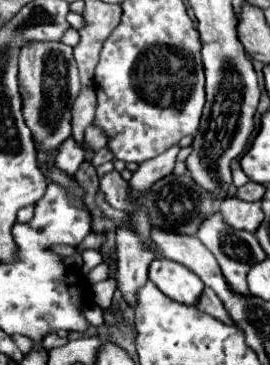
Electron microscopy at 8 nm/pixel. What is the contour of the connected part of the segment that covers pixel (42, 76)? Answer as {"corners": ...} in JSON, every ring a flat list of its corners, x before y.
{"corners":[[31,42,21,48,19,92,23,98,23,118,33,134,33,142,35,142,37,152,49,152,49,150,61,146,61,142,71,136,71,108,79,96,79,90,81,90,81,84,79,84,77,64,75,64,71,46,65,46,63,42]]}

